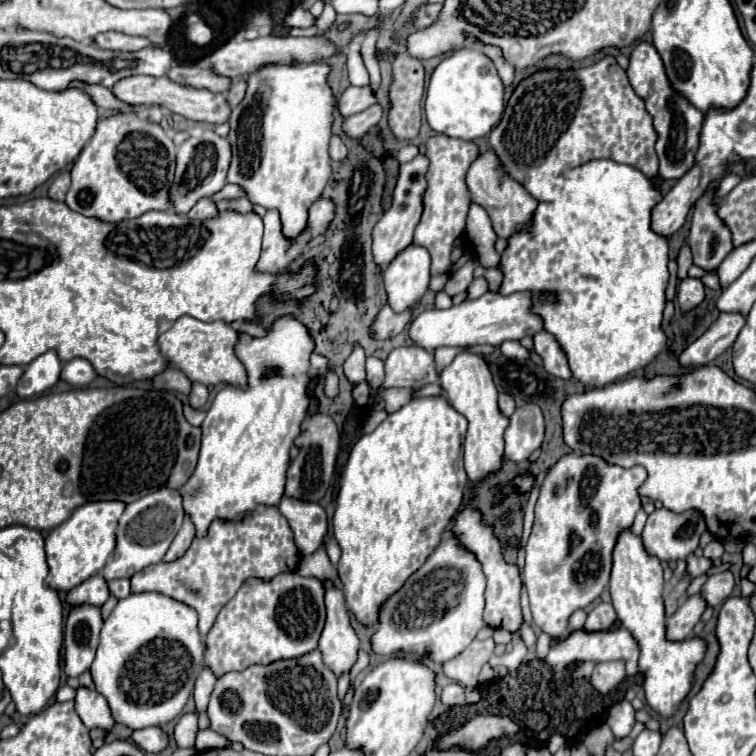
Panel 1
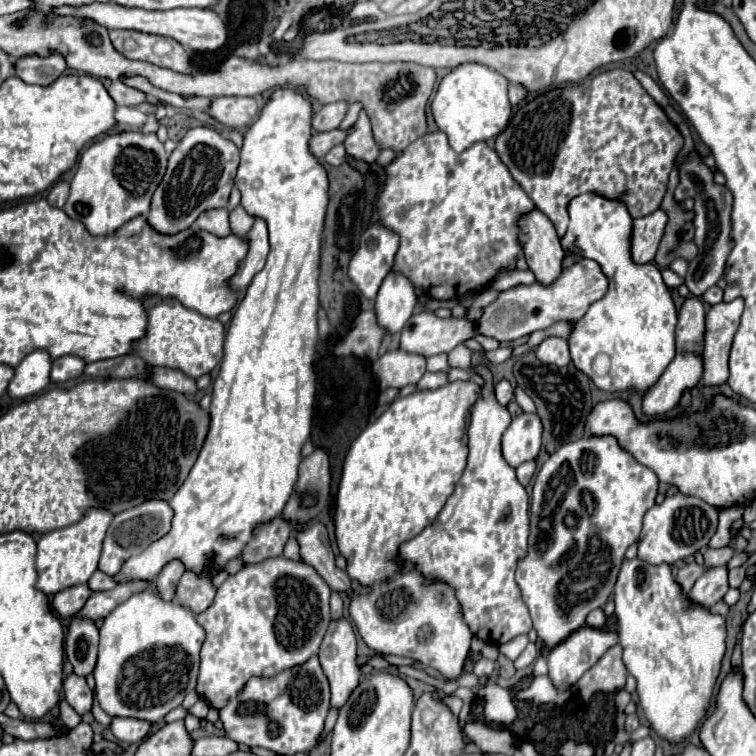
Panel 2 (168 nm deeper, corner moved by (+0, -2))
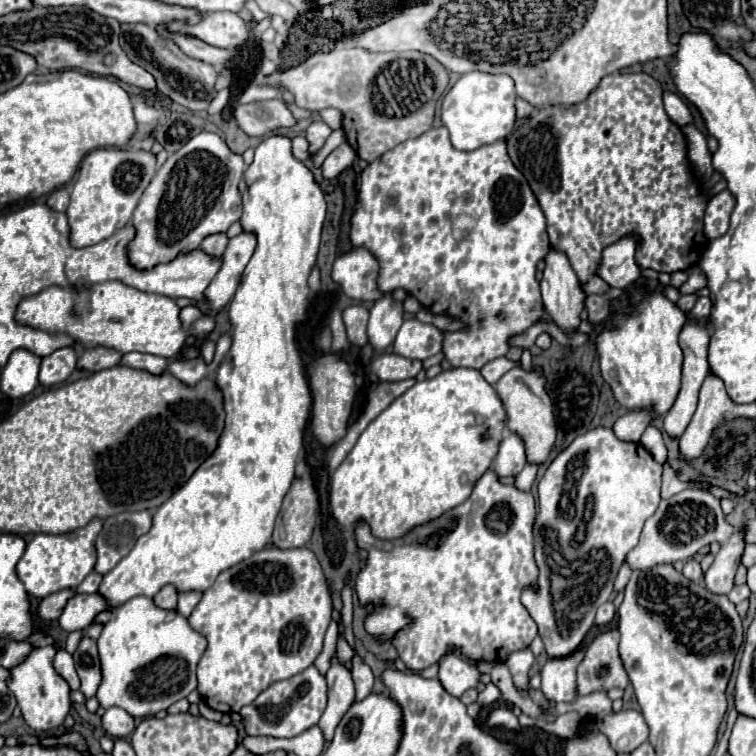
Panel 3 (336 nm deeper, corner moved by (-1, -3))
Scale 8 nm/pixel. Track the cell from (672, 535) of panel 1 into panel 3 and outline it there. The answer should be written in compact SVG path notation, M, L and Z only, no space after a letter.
M686 488L678 494L674 494L668 500L662 500L658 510L646 520L638 546L632 548L626 556L626 564L632 570L646 570L654 568L658 564L674 564L678 560L690 560L698 550L712 542L724 544L734 532L734 526L730 526L724 520L720 500L710 494L708 490L696 490Z

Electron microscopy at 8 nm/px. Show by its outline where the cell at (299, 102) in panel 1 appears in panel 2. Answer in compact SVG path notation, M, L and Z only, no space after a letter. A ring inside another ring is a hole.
M279 87L269 95L255 121L245 129L235 187L241 191L241 205L245 207L245 211L267 221L271 251L265 269L253 277L251 285L247 287L245 299L237 305L229 323L221 371L213 383L213 401L209 407L211 423L207 439L189 477L169 501L175 511L173 527L169 535L151 543L139 557L125 561L119 575L115 575L115 581L119 583L129 579L153 581L161 573L163 565L171 559L181 559L187 569L201 571L207 561L205 555L211 551L219 553L215 567L225 565L229 559L241 553L247 543L247 533L259 521L269 521L281 515L293 491L297 467L301 461L301 447L311 433L315 403L317 379L313 363L318 358L319 345L319 245L329 189L327 173L309 149L309 141L313 137L311 119L311 99L299 93L299 89ZM221 535L233 535L233 539L219 545Z

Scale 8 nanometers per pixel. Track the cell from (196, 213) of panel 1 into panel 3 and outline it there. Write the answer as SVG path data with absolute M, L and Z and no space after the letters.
M212 234L202 242L202 252L206 252L212 258L220 258L224 254L224 248L228 246L228 236L226 234Z

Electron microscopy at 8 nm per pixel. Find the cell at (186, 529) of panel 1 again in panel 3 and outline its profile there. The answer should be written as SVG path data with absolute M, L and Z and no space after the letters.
M164 586L156 596L154 596L154 604L158 608L164 610L174 610L176 608L176 600L178 600L178 592L174 586Z

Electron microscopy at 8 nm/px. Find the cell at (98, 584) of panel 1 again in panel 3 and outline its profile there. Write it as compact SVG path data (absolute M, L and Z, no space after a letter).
M60 590L60 592L54 592L46 598L42 598L42 602L38 604L36 608L36 614L40 620L44 622L52 622L52 620L58 620L60 618L60 612L64 610L64 604L68 602L68 598L72 598L74 592L72 590Z

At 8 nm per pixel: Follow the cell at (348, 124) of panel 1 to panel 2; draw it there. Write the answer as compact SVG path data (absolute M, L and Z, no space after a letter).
M351 127L351 129L333 129L333 131L325 131L325 133L315 133L313 139L311 139L311 143L309 143L311 153L317 159L321 159L331 147L343 143L353 133L353 129L355 127Z

